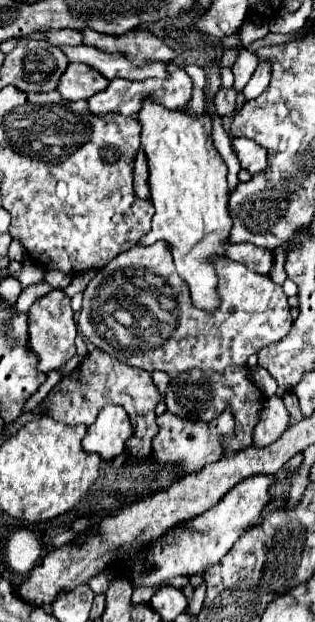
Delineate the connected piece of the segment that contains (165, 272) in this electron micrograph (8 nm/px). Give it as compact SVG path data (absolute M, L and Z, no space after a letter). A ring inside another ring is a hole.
M166 242L134 246L126 252L120 252L108 266L98 270L86 286L78 326L84 338L96 348L108 352L116 360L122 360L124 364L148 372L162 370L168 376L178 376L190 368L224 372L228 366L242 366L246 364L248 356L272 342L282 340L288 334L292 326L288 296L282 292L282 286L276 286L270 280L270 276L252 272L226 256L214 260L214 266L218 272L222 304L218 310L200 310L192 304L186 282L176 274ZM116 300L120 302L120 308L148 310L148 316L152 316L154 322L152 346L118 348L114 344L108 320L112 320Z

